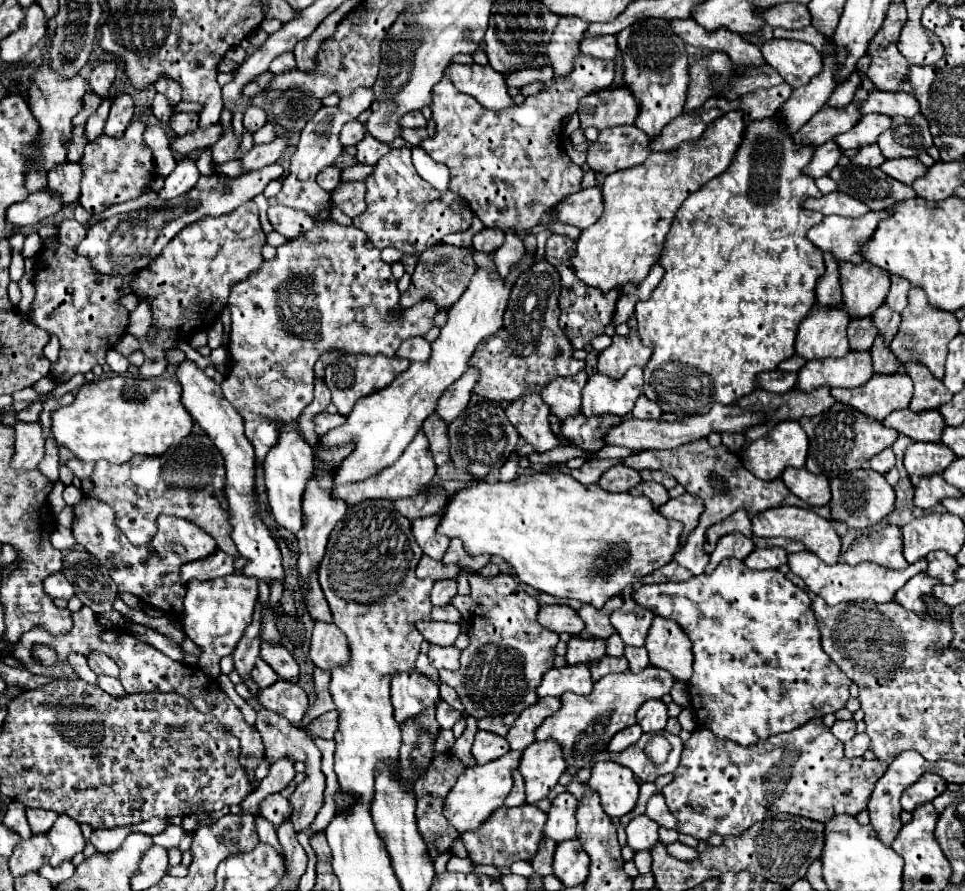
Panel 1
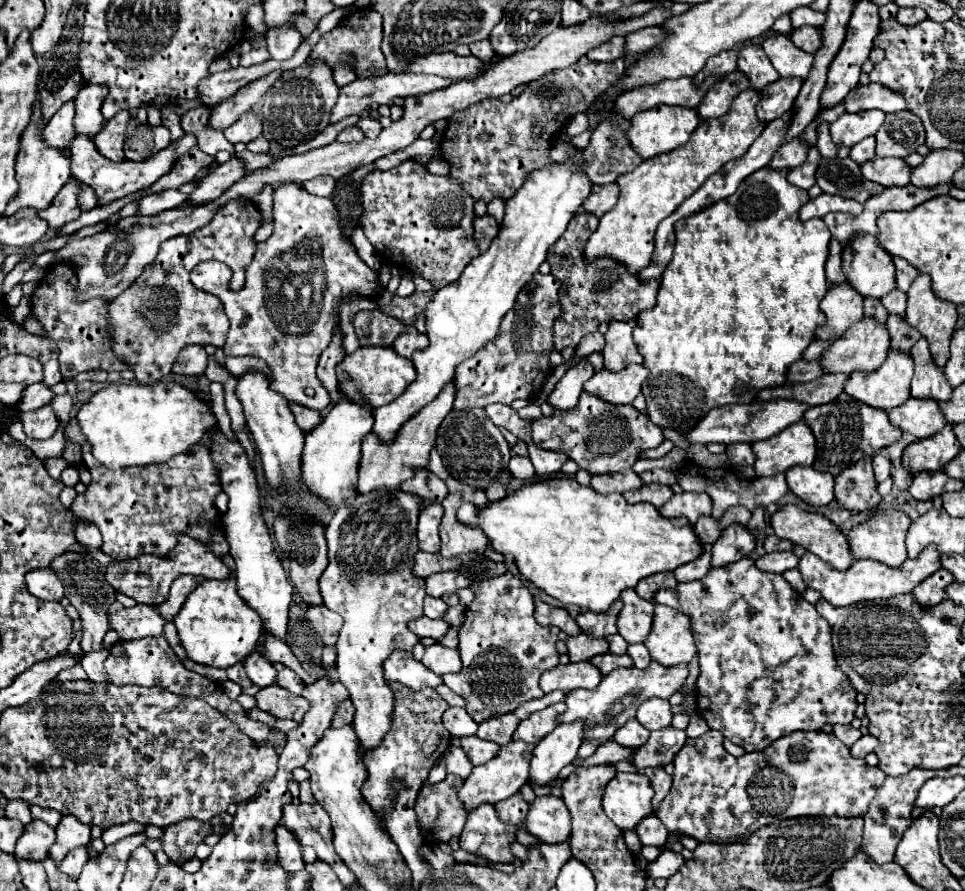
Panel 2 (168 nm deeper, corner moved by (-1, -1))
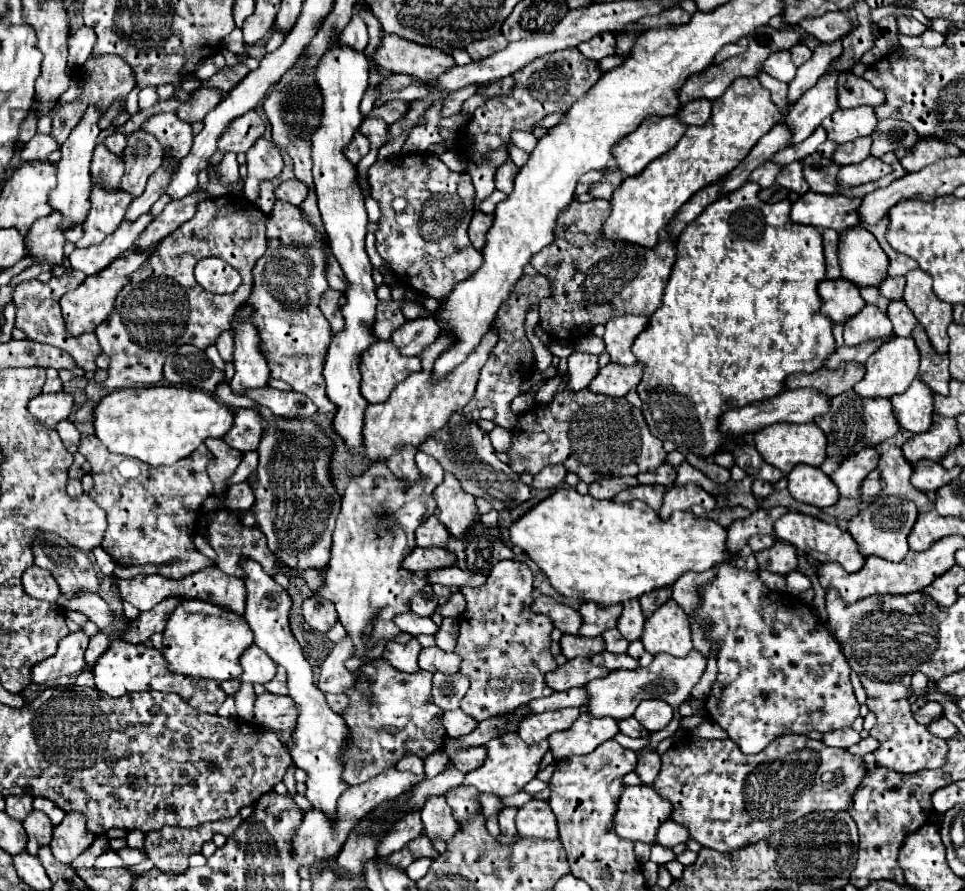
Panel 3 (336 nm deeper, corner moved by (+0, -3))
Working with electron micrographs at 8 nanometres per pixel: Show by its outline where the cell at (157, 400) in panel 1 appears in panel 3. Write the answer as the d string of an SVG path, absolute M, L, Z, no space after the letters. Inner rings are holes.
M176 386L114 390L96 406L94 418L96 436L110 452L138 458L150 466L174 464L190 456L206 438L222 438L234 426L234 414L210 394Z

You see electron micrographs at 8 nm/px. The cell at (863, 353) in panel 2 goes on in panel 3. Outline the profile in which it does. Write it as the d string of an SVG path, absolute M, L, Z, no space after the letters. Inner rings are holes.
M866 304L850 322L844 326L844 342L846 346L856 346L866 340L890 336L892 326L886 312L878 310L874 304Z

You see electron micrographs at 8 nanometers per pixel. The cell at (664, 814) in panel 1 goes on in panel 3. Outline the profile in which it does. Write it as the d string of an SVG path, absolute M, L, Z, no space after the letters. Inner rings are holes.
M656 750L642 752L642 754L638 756L638 766L636 766L634 772L640 776L640 780L642 780L644 784L650 786L650 784L656 780L658 772L660 772L660 754L658 754Z

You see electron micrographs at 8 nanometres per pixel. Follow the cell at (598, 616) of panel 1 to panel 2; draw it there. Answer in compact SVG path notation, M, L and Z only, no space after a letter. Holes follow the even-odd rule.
M619 598L607 612L581 612L577 616L577 624L583 628L583 634L591 638L607 638L611 634L617 634L615 622L622 607L623 602Z

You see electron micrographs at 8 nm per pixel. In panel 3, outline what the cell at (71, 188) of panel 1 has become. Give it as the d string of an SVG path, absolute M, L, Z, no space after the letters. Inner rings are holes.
M54 212L46 218L40 218L30 228L26 238L26 250L28 250L28 256L36 258L36 264L42 264L42 262L50 262L52 266L62 264L64 232L58 230L60 222L62 222L62 216Z

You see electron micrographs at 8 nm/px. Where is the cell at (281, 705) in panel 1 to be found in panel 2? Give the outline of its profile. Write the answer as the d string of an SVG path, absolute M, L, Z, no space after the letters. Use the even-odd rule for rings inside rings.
M277 684L261 688L257 694L257 708L263 712L271 712L275 718L289 718L301 722L305 712L309 710L309 702L303 696L287 692Z

